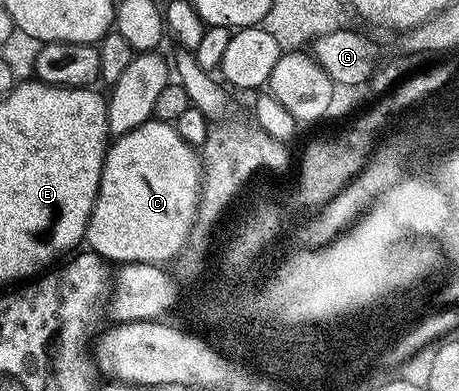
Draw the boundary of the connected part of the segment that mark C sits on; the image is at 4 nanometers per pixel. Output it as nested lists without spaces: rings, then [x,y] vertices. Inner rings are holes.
[[[151,120],[140,124],[136,128],[132,128],[126,134],[117,135],[106,147],[106,159],[102,165],[98,195],[96,196],[94,207],[90,213],[90,219],[86,225],[85,245],[90,245],[87,247],[89,247],[93,253],[99,254],[101,258],[110,264],[125,264],[127,262],[155,263],[158,258],[166,258],[166,255],[174,254],[175,250],[178,250],[178,247],[182,245],[183,239],[186,237],[186,228],[189,225],[190,215],[196,211],[197,198],[200,196],[201,178],[202,159],[199,151],[186,143],[170,122]]]

